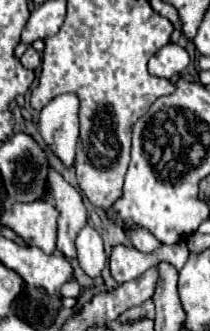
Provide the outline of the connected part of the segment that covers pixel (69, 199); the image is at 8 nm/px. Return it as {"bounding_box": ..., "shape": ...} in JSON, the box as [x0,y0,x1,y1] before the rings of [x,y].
{"bounding_box":[47,168,87,260],"shape":[[[47,168],[47,180],[53,194],[57,216],[57,250],[63,252],[69,260],[75,258],[75,238],[79,230],[87,224],[87,210],[81,200],[81,194],[63,180],[55,168]]]}

